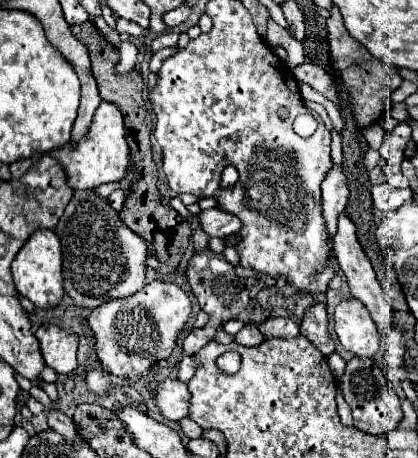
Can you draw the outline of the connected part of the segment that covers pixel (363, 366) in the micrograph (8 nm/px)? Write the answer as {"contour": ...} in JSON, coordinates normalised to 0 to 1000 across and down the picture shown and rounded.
{"contour":[[[847,777],[837,790],[828,790],[828,808],[813,825],[813,852],[823,873],[833,878],[847,913],[847,930],[876,948],[914,952],[933,939],[943,939],[962,917],[962,891],[947,856],[933,847],[933,834],[923,830],[909,799],[885,782],[856,782]]]}

